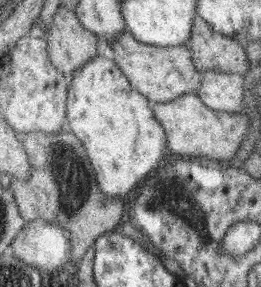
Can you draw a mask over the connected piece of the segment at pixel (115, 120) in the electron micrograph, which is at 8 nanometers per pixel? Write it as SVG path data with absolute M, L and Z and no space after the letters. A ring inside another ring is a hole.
M99 55L78 68L73 76L67 79L67 83L67 129L82 140L103 192L121 200L131 198L134 188L172 156L166 146L165 128L155 120L153 108L150 107L151 102L133 88L129 78L114 60Z

